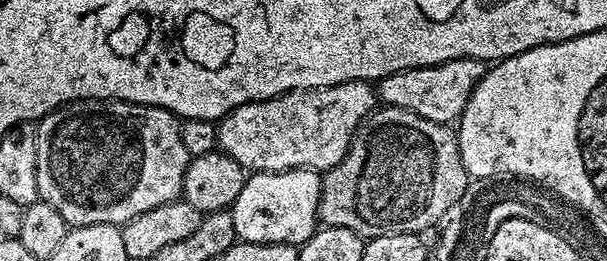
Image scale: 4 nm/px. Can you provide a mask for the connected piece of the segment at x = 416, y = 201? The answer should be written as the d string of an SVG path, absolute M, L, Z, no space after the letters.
M384 105L362 120L346 157L323 172L318 219L324 227L350 229L365 241L398 233L424 233L428 226L440 223L449 214L447 211L463 197L468 183L470 176L462 165L462 153L458 153L458 135L449 124L426 121L418 113Z

